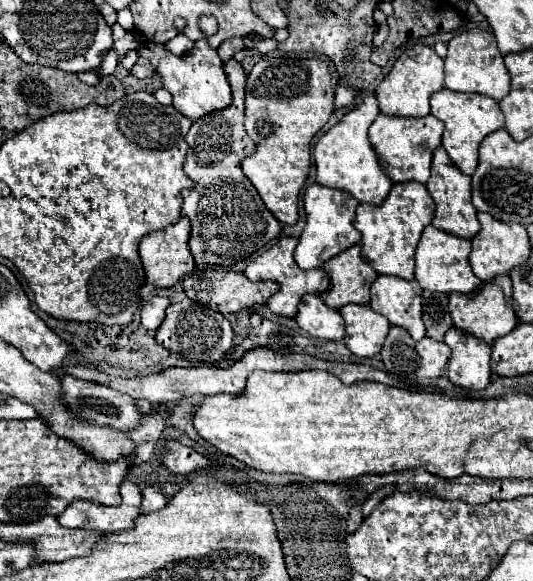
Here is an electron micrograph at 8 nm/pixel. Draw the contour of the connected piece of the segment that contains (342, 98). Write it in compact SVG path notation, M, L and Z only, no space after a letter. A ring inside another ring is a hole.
M338 83L336 85L336 107L340 109L340 107L348 107L352 101L354 101L354 91L352 89L348 89L346 85L342 85L342 83Z

